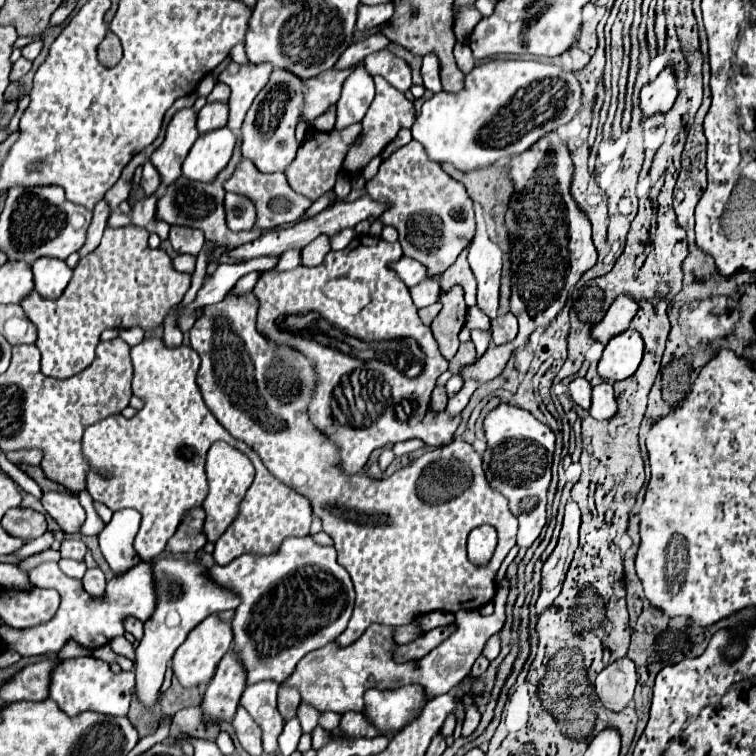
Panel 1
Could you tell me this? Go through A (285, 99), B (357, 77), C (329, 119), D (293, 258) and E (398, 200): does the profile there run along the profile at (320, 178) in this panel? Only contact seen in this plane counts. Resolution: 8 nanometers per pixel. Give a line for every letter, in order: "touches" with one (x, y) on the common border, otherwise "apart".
A: touches (294, 159)
B: touches (346, 127)
C: touches (321, 130)
D: apart
E: apart

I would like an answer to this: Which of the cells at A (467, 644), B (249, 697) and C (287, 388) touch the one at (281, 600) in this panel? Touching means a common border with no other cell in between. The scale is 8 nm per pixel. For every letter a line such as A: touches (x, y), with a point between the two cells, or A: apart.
A: touches (304, 657)
B: touches (262, 681)
C: touches (353, 587)

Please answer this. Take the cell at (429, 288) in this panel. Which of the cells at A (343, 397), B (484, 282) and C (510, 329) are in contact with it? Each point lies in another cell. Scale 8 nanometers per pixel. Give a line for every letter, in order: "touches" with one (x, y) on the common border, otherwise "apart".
A: touches (412, 299)
B: apart
C: apart

